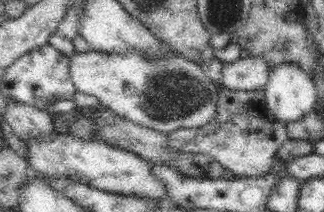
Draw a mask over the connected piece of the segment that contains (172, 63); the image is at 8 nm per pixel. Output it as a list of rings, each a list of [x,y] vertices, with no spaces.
[[[93,49],[72,52],[69,56],[69,74],[75,92],[95,96],[103,108],[163,134],[181,128],[198,128],[215,117],[217,84],[213,83],[195,61],[183,55],[149,61],[139,51],[102,53]]]

